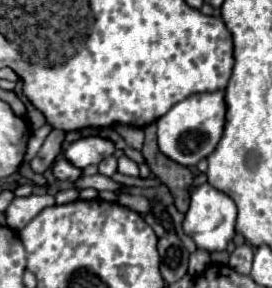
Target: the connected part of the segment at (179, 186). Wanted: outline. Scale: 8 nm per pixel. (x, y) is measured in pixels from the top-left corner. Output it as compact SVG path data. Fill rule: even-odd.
M155 123L147 125L143 131L145 131L145 143L143 143L141 153L145 157L145 163L149 165L151 173L155 173L169 187L177 211L185 213L187 207L189 207L189 185L193 183L195 175L191 173L189 167L177 165L175 161L171 161L169 157L165 157L159 151L157 135L155 135L157 133Z

